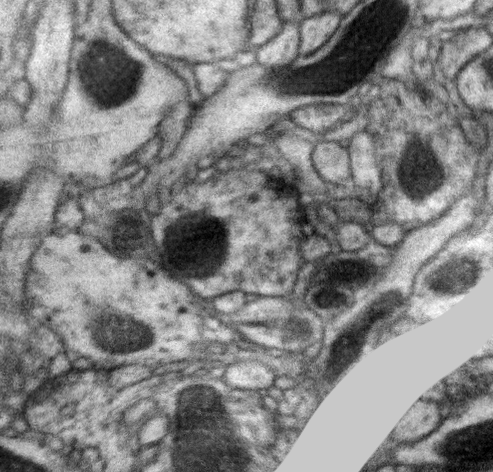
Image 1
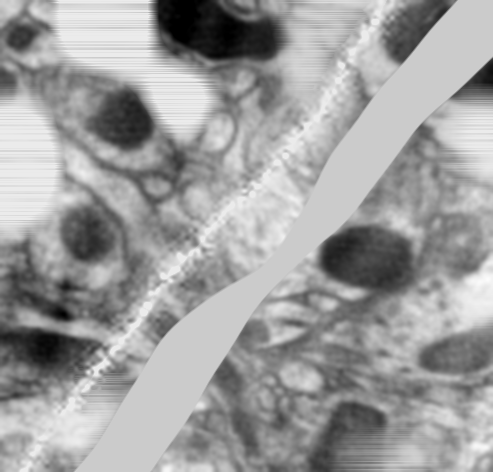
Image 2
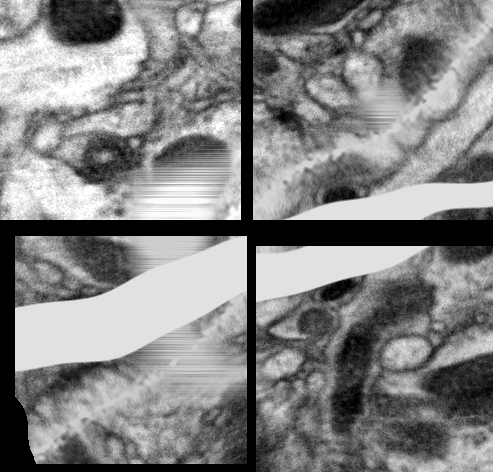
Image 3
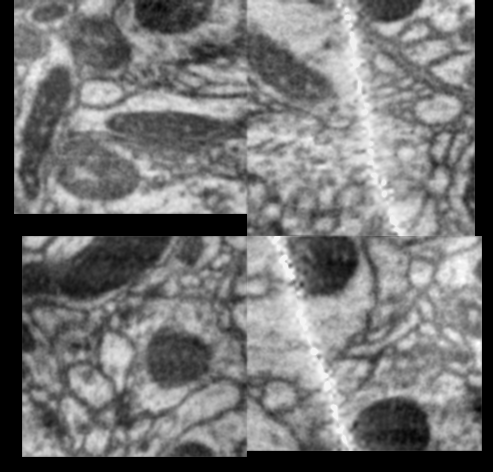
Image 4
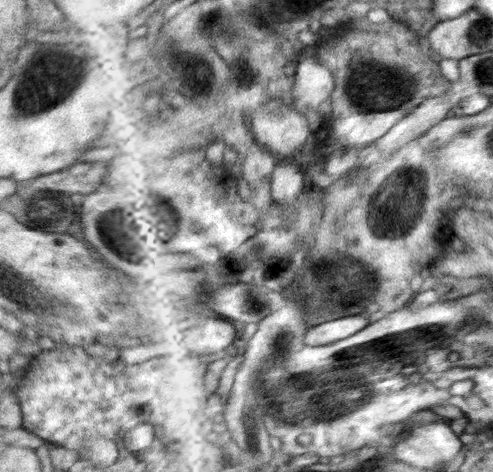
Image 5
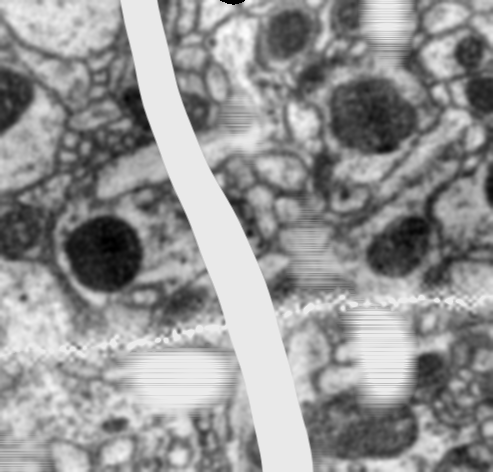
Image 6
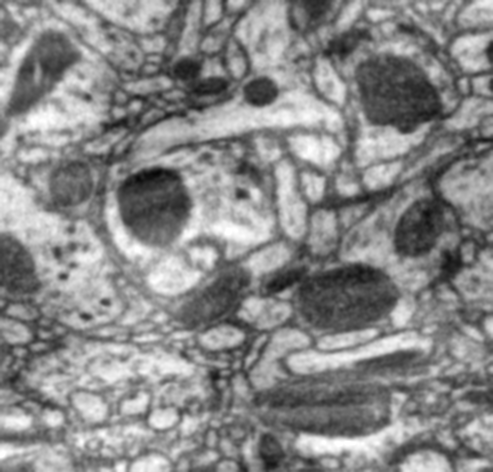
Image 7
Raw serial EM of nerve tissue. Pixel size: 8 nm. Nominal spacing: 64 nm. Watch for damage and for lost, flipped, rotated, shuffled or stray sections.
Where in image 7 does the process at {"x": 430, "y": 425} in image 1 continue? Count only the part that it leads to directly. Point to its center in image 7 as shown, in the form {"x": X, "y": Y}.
{"x": 346, "y": 340}

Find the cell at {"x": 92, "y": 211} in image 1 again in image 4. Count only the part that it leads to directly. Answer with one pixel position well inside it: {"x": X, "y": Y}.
{"x": 346, "y": 376}

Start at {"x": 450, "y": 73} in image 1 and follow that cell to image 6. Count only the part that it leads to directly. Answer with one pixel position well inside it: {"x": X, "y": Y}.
{"x": 452, "y": 13}

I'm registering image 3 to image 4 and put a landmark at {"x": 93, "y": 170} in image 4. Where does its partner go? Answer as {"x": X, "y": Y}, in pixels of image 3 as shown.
{"x": 406, "y": 433}

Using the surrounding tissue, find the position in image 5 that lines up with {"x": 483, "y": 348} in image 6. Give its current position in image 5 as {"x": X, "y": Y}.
{"x": 475, "y": 322}

